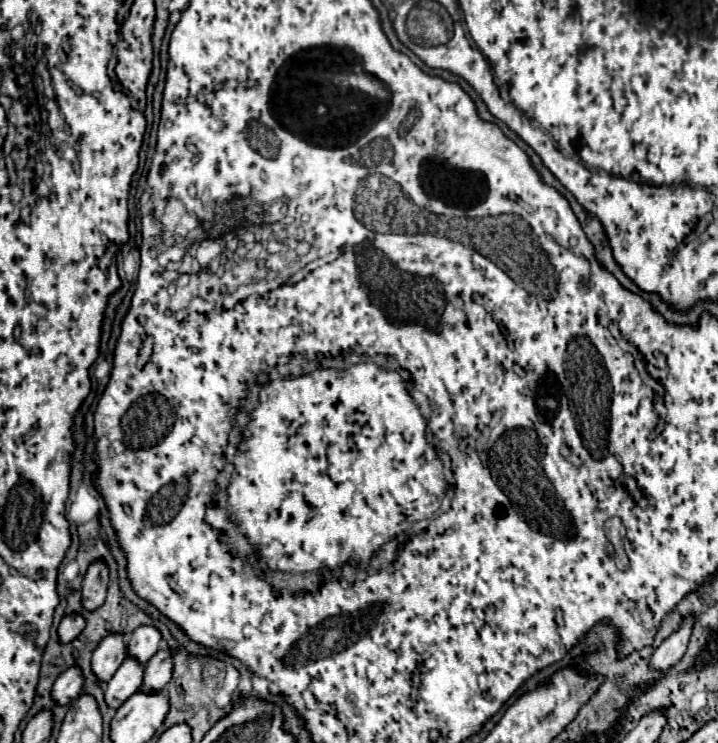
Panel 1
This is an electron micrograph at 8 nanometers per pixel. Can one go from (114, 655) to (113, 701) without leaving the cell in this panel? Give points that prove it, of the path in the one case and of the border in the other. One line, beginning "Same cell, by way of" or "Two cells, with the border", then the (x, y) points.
Two cells, with the border (105, 684), (108, 681), (110, 681), (110, 679), (112, 679), (114, 673), (118, 671), (120, 665), (122, 665), (124, 659), (126, 659), (127, 656)

